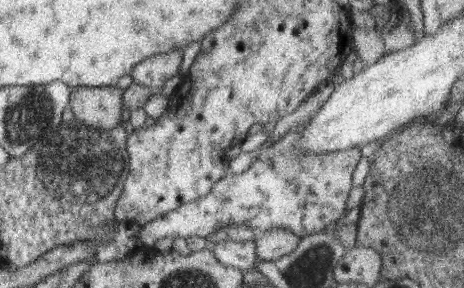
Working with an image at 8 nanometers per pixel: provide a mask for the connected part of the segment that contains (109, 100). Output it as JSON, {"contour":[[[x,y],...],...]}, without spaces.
{"contour":[[[77,86],[70,95],[75,120],[95,128],[113,129],[121,120],[124,91],[115,86]]]}

